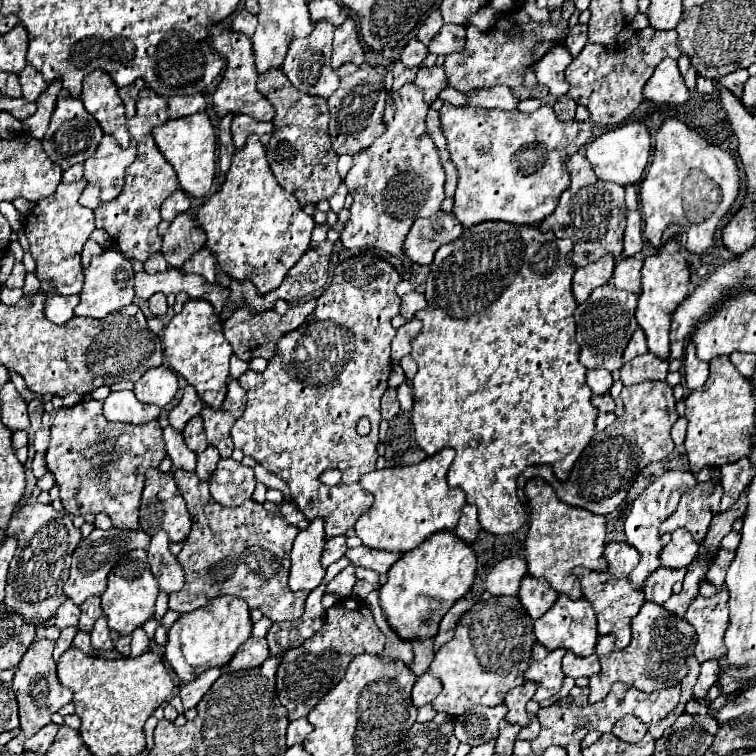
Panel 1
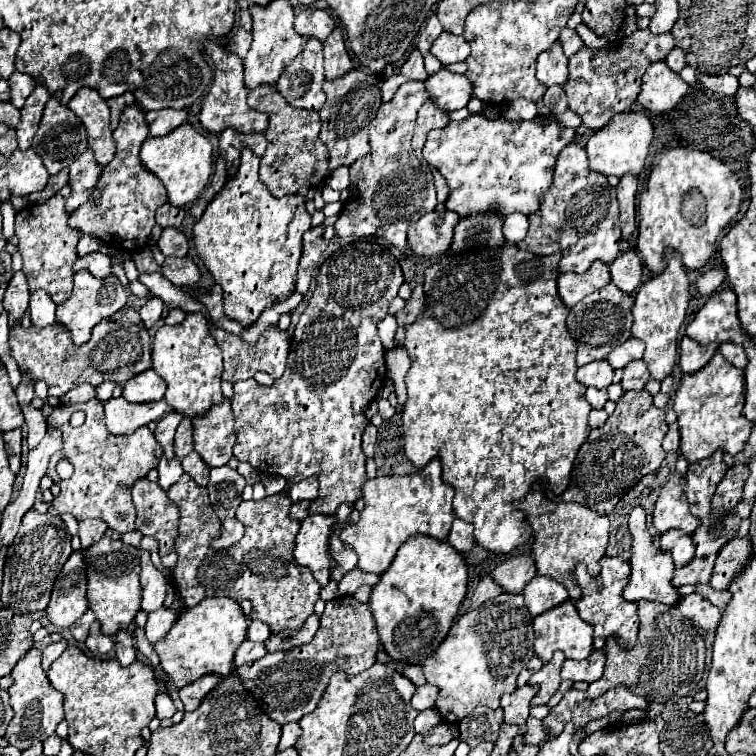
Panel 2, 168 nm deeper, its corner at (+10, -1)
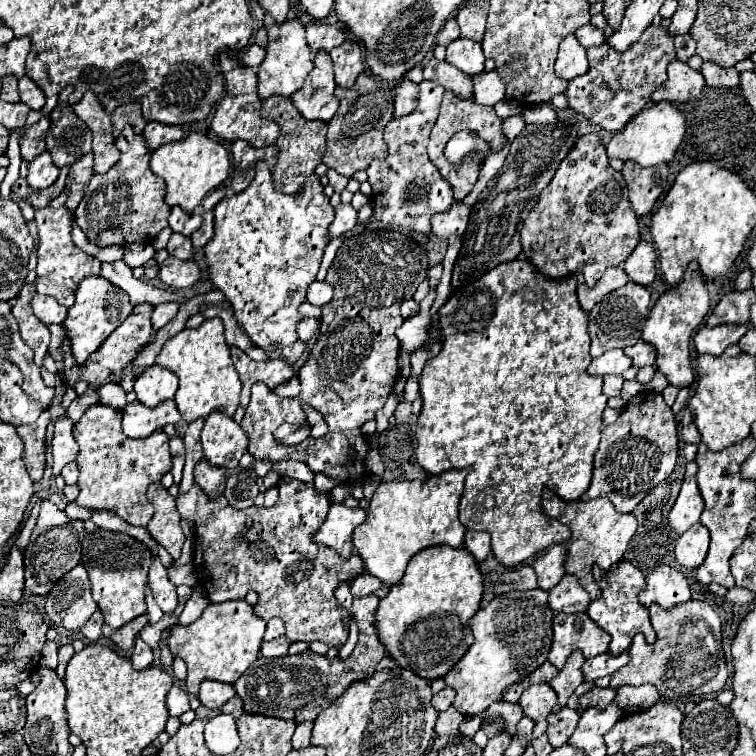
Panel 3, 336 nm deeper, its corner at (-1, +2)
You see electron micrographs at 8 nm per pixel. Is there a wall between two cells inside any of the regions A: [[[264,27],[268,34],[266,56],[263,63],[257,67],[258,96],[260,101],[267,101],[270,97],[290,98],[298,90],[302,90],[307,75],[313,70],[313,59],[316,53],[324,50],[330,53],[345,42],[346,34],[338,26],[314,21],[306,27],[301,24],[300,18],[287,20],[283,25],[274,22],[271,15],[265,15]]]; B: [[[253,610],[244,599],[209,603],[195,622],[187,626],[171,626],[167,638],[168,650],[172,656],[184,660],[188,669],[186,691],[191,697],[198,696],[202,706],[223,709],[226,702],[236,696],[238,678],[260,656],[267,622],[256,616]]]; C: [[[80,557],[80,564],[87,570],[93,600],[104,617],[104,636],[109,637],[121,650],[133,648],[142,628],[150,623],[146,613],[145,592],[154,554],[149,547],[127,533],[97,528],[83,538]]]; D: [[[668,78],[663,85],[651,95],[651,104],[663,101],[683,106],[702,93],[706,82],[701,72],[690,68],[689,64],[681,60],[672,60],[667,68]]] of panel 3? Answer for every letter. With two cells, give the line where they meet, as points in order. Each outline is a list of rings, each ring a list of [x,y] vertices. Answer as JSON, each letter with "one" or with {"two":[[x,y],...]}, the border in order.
{"A":{"two":[[306,27],[305,40],[313,55]]},"B":{"two":[[234,686],[215,679],[206,679],[199,685],[198,695]]},"C":{"two":[[145,613],[140,613],[115,628],[111,628],[107,624],[104,625]]},"D":"one"}

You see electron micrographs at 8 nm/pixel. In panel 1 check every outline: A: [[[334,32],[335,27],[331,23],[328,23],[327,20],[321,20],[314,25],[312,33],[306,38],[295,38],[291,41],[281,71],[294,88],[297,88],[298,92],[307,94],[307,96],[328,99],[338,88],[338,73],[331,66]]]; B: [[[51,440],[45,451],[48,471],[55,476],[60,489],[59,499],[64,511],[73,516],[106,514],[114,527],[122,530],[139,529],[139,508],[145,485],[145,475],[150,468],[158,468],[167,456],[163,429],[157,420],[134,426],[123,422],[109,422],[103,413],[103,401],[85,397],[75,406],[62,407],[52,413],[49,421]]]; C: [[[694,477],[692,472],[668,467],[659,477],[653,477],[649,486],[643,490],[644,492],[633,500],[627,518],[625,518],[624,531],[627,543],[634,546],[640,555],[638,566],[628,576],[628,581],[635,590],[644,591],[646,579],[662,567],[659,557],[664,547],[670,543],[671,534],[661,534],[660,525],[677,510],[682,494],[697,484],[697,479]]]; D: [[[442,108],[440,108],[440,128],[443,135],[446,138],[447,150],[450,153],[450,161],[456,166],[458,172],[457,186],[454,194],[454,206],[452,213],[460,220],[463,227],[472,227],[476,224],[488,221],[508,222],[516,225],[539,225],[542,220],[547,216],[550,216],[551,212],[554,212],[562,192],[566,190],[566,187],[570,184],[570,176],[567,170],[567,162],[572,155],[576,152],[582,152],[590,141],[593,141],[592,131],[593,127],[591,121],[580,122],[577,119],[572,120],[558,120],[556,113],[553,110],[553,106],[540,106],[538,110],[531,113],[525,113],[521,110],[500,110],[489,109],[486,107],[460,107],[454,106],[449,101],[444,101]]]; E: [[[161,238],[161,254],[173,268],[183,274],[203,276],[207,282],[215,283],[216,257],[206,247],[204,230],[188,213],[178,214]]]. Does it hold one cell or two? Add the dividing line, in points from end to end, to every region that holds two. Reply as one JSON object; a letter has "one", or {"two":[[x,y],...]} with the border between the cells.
{"A":"one","B":"one","C":"one","D":"one","E":{"two":[[205,246],[191,255],[180,266],[180,269]]}}

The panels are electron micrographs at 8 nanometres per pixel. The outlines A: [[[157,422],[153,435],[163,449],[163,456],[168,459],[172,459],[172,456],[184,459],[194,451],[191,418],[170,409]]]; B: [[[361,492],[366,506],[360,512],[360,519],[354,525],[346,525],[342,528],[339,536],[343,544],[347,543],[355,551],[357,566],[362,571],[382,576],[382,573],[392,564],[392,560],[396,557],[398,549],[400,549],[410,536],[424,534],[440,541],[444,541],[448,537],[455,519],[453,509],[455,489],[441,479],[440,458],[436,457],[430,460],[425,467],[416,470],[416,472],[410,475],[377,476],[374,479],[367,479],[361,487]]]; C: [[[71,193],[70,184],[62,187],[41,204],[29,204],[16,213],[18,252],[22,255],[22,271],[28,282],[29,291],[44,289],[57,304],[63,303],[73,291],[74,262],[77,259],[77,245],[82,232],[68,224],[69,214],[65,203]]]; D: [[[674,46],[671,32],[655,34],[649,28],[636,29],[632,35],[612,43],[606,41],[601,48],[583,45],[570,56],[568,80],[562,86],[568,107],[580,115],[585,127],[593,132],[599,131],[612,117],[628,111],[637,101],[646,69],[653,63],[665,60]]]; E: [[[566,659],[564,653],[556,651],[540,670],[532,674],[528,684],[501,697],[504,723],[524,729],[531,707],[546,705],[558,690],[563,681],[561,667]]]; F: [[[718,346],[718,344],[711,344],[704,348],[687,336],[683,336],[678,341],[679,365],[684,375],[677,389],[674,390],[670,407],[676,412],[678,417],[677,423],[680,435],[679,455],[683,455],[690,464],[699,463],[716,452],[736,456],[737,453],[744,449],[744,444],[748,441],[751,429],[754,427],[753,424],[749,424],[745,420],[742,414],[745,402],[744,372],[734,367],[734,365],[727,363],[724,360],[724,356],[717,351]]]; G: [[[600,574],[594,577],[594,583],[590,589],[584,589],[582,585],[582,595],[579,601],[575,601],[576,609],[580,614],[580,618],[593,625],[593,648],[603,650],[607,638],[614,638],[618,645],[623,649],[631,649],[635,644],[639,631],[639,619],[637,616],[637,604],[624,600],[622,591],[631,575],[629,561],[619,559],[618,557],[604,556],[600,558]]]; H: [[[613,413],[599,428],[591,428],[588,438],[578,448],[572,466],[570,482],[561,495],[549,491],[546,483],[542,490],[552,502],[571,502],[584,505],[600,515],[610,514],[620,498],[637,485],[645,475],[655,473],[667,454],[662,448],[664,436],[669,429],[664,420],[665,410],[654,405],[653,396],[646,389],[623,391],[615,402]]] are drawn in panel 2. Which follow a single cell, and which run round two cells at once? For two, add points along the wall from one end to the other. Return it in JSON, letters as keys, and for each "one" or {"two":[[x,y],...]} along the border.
{"A":{"two":[[185,416],[175,428],[172,446],[175,455]]},"B":"one","C":"one","D":"one","E":{"two":[[528,684],[536,686],[535,695],[529,702],[531,706]]},"F":{"two":[[716,350],[700,368],[694,372],[684,374]]},"G":"one","H":"one"}

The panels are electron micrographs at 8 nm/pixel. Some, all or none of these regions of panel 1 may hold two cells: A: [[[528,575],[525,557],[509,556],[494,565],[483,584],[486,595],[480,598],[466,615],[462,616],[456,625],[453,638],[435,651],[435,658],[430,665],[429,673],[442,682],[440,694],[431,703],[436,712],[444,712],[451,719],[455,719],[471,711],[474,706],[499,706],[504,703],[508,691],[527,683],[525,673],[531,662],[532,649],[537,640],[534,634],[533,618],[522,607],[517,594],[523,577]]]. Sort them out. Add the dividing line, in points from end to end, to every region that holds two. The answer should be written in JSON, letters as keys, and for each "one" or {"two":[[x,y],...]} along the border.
{"A":{"two":[[486,595],[501,595],[516,595]]}}

